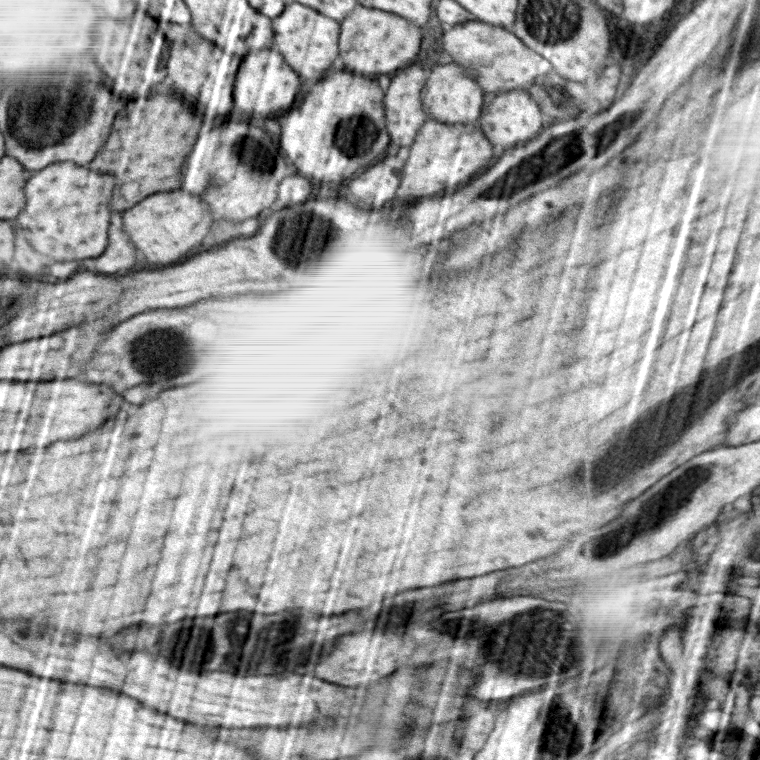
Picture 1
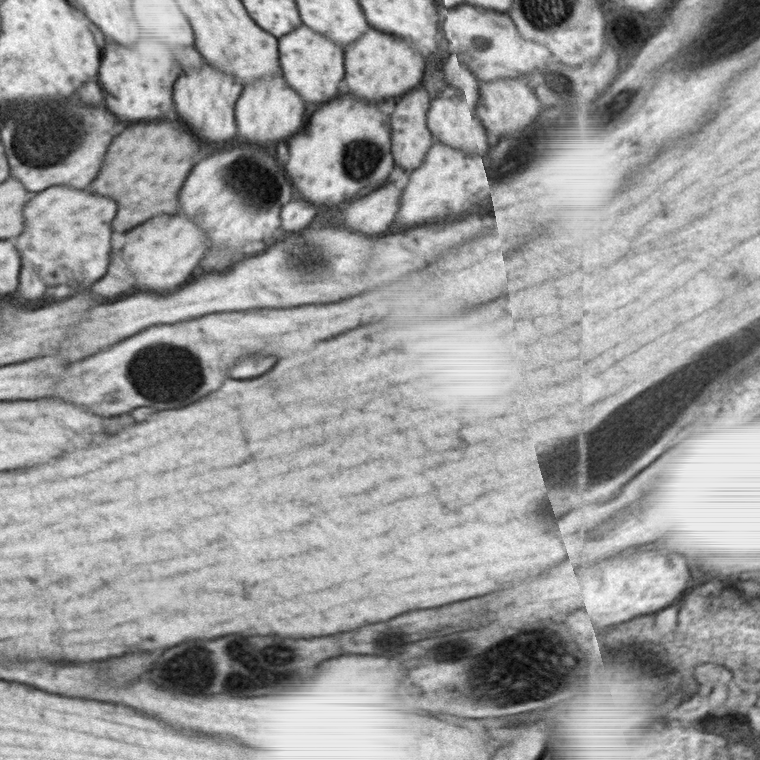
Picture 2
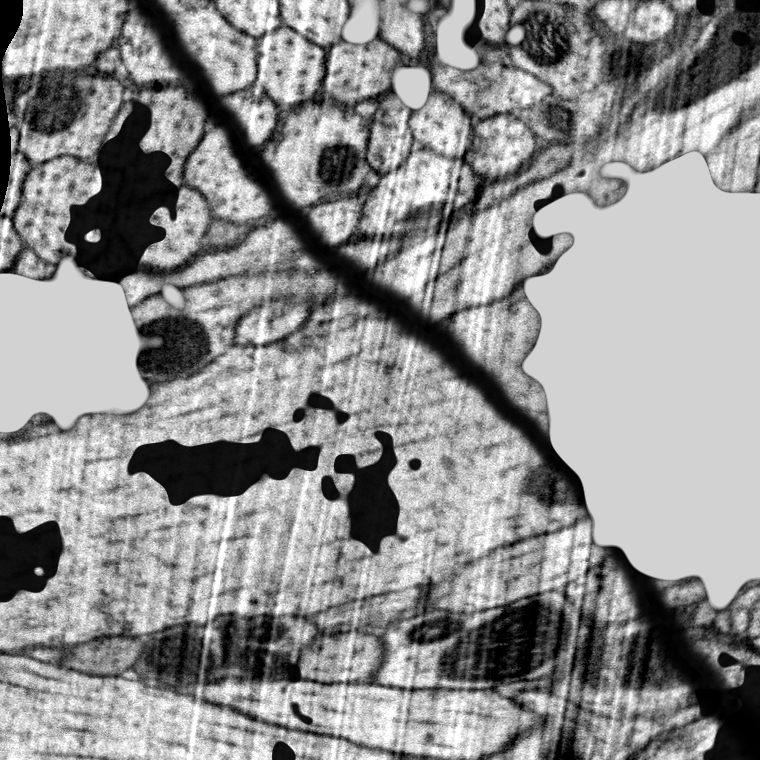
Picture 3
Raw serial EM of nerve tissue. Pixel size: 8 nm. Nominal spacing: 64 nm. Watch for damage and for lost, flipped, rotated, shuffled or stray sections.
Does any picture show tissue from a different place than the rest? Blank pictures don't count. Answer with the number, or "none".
none

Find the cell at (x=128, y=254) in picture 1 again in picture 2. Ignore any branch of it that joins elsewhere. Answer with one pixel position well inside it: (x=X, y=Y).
(x=117, y=281)

